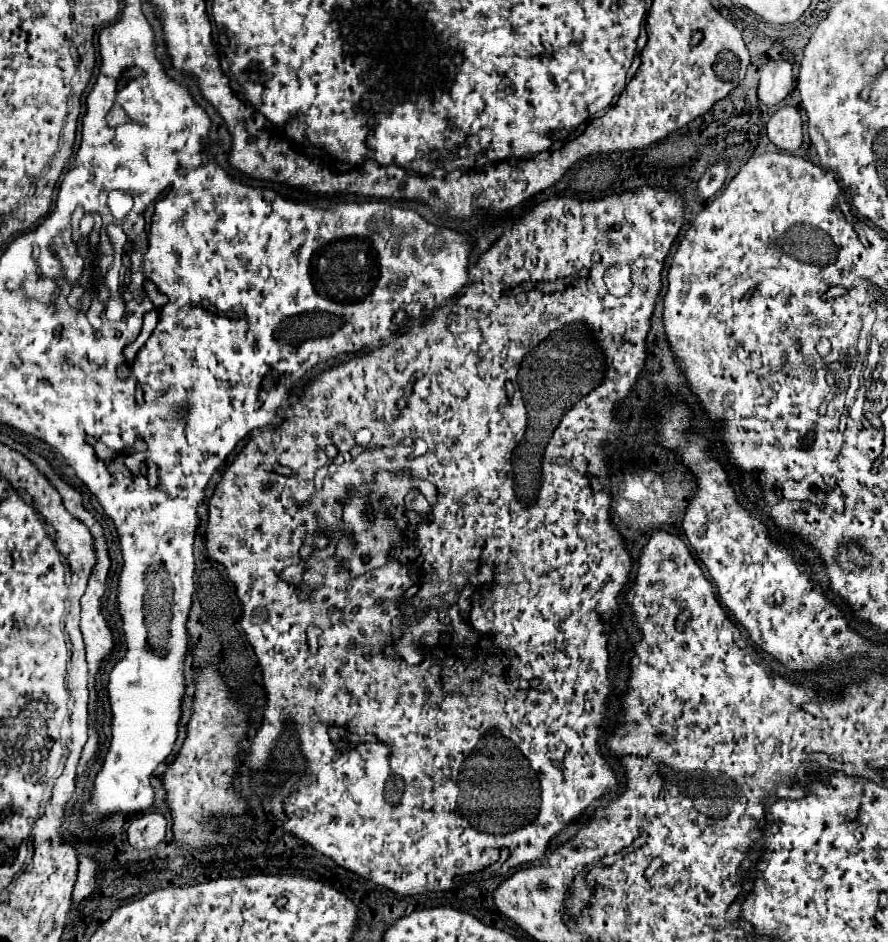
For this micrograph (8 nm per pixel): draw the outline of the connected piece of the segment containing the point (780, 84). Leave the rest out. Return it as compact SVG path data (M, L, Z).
M786 60L768 62L762 68L762 76L760 76L760 84L758 84L758 98L764 104L774 106L788 96L792 86L794 86L792 64Z

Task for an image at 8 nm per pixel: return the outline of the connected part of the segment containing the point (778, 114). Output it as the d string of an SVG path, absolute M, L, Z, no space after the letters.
M782 106L772 114L766 124L766 134L770 142L780 148L794 152L802 144L802 120L796 106Z

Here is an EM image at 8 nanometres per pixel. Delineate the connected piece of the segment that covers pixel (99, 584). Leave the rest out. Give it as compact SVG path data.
M76 494L76 504L64 504L64 508L76 518L80 520L82 524L88 526L90 534L92 534L92 546L94 546L94 554L96 554L96 564L90 572L90 578L88 578L88 588L84 592L84 596L80 598L80 604L82 604L82 620L80 620L80 628L82 628L82 634L84 634L84 642L86 642L86 660L88 660L88 668L90 668L90 704L88 704L88 710L90 710L90 724L94 720L94 702L96 702L96 692L94 692L94 674L98 670L98 664L110 654L112 646L114 646L114 640L112 640L112 632L106 624L106 620L100 616L100 596L104 594L104 582L106 582L106 574L108 574L108 568L110 568L110 558L108 558L108 548L106 548L106 542L104 542L104 534L102 534L102 528L100 524L94 520L94 516L82 506L82 498L80 494Z

